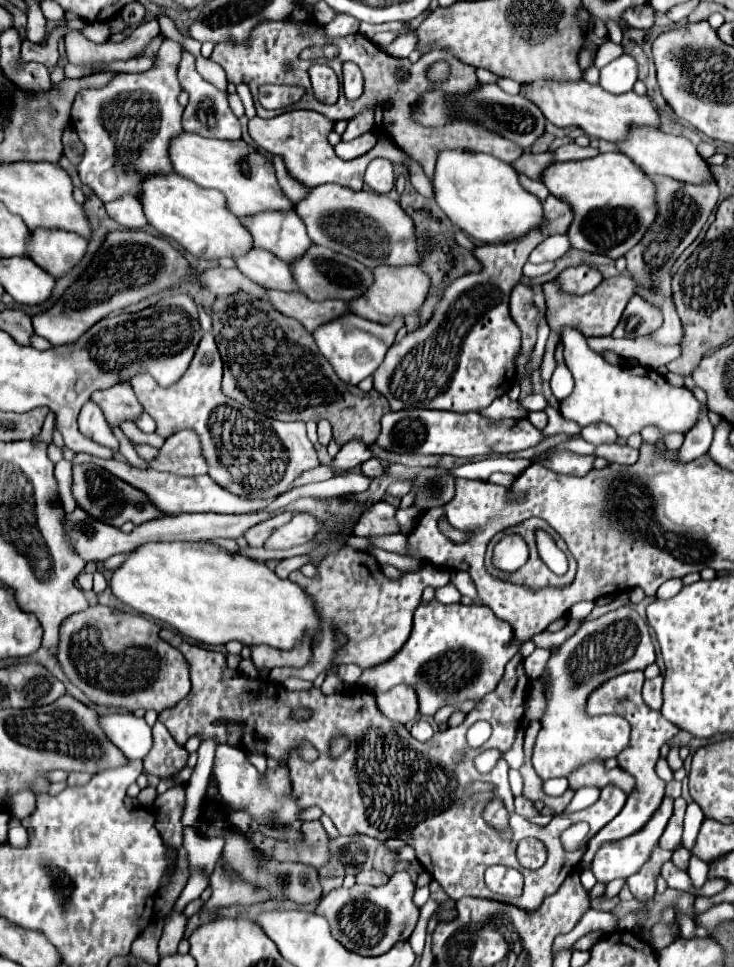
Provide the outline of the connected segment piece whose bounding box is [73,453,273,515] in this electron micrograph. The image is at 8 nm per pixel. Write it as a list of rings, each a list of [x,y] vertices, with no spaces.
[[[77,453],[73,463],[93,463],[109,473],[113,473],[115,477],[131,483],[133,487],[145,491],[153,503],[157,503],[157,507],[161,507],[163,513],[167,515],[179,515],[179,513],[203,513],[203,511],[211,511],[211,513],[255,513],[255,511],[263,511],[267,509],[273,499],[261,499],[261,501],[251,501],[245,497],[237,497],[231,495],[227,489],[223,489],[221,485],[217,485],[209,475],[199,475],[199,477],[177,477],[173,473],[165,473],[165,471],[155,471],[155,469],[139,469],[133,467],[129,463],[121,463],[115,459],[99,459],[87,453]]]

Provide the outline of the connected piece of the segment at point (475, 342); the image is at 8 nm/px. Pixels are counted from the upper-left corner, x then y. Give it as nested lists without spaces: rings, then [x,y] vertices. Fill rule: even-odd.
[[[551,195],[543,203],[543,227],[533,229],[521,239],[513,239],[507,243],[495,243],[495,245],[477,245],[473,255],[483,261],[485,271],[479,273],[467,273],[463,277],[457,277],[439,299],[431,319],[425,325],[419,325],[415,331],[407,333],[401,341],[395,341],[393,347],[387,351],[385,361],[381,367],[373,373],[375,389],[387,397],[393,411],[409,409],[409,407],[425,407],[425,409],[445,409],[445,411],[479,411],[487,407],[493,399],[505,395],[511,385],[515,383],[515,355],[521,347],[521,335],[517,325],[513,323],[509,315],[509,291],[519,283],[521,269],[527,263],[529,253],[549,235],[565,233],[569,229],[569,223],[573,219],[573,213],[569,213],[569,207],[561,203],[559,199],[553,199]]]

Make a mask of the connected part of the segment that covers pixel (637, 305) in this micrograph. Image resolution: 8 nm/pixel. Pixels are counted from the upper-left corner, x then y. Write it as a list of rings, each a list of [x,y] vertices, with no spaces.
[[[635,295],[629,301],[619,325],[615,327],[613,337],[631,337],[631,339],[643,337],[657,331],[661,323],[663,323],[663,315],[659,307],[641,299],[641,295]]]

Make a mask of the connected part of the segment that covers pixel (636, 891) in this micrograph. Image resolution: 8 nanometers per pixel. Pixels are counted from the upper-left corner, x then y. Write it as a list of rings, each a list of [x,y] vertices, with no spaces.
[[[655,847],[653,853],[651,853],[651,857],[649,857],[649,861],[647,861],[635,875],[631,875],[631,877],[627,879],[627,885],[629,885],[631,893],[633,893],[635,899],[639,899],[643,905],[653,899],[653,895],[655,895],[655,885],[657,885],[655,881],[657,881],[657,875],[659,875],[659,871],[661,871],[661,865],[663,865],[665,861],[669,861],[672,855],[673,853],[671,853],[671,851],[661,849],[661,847]]]

